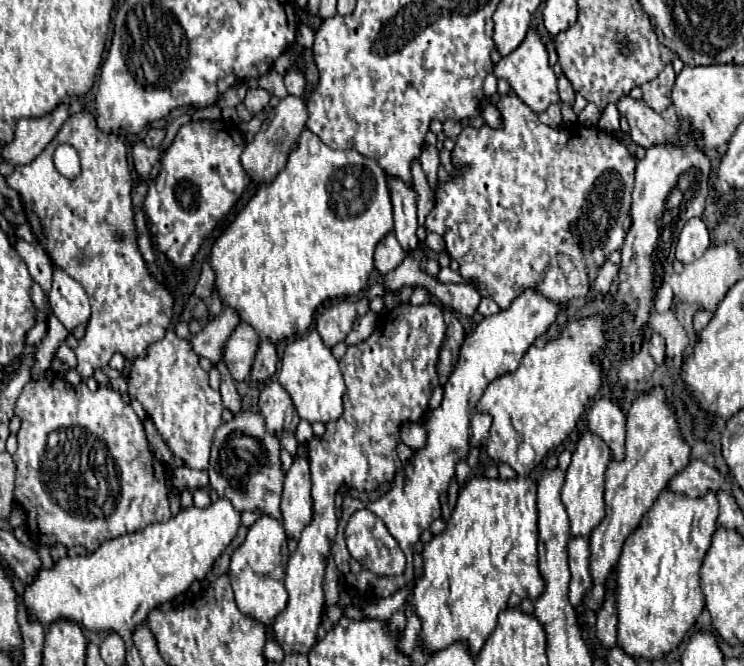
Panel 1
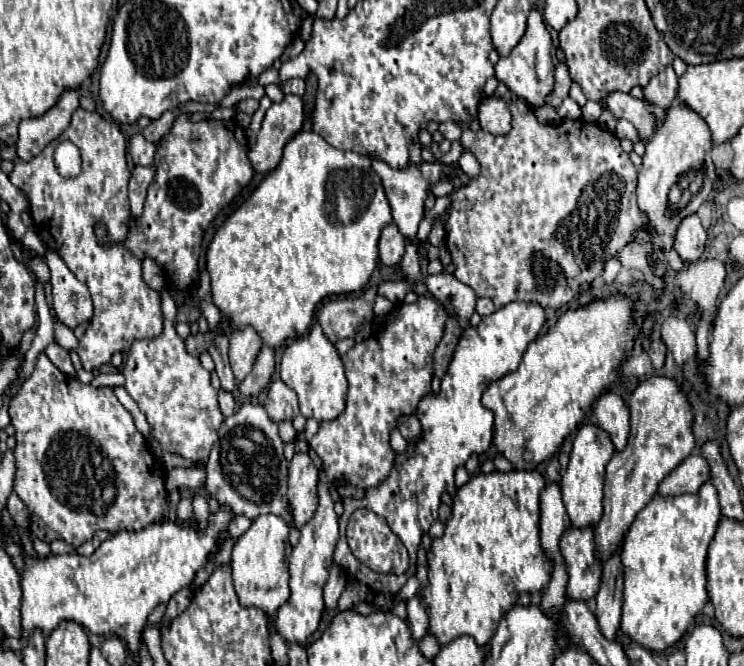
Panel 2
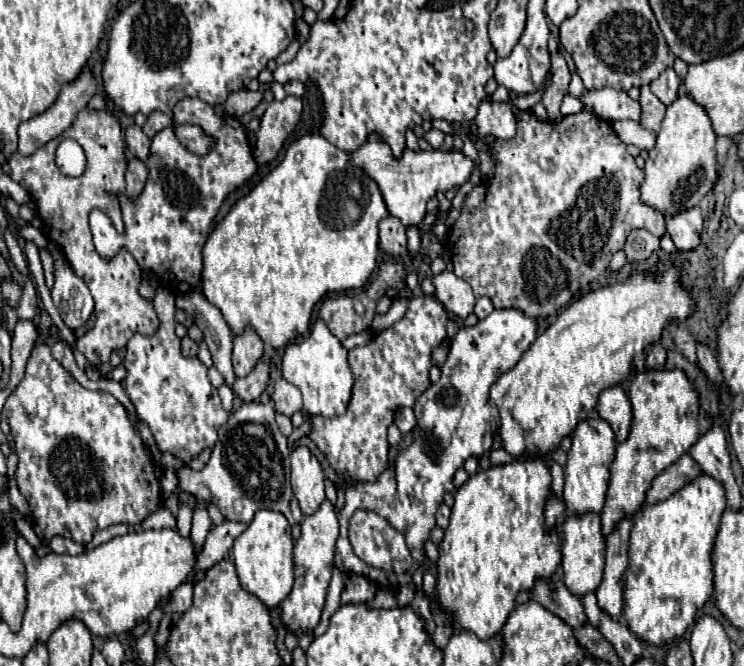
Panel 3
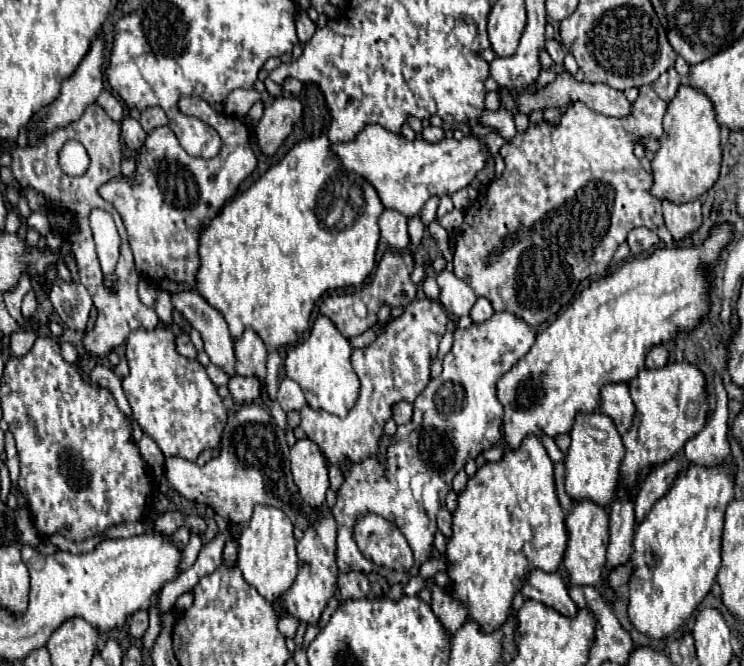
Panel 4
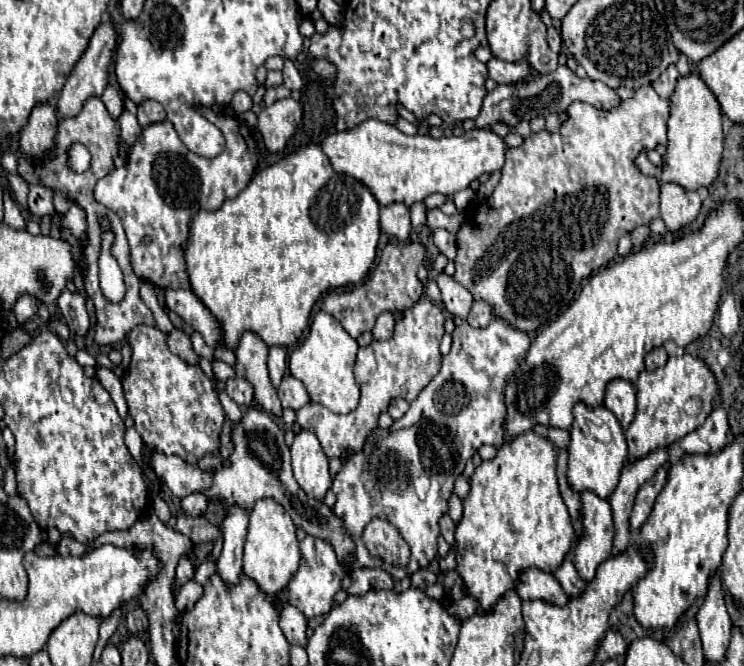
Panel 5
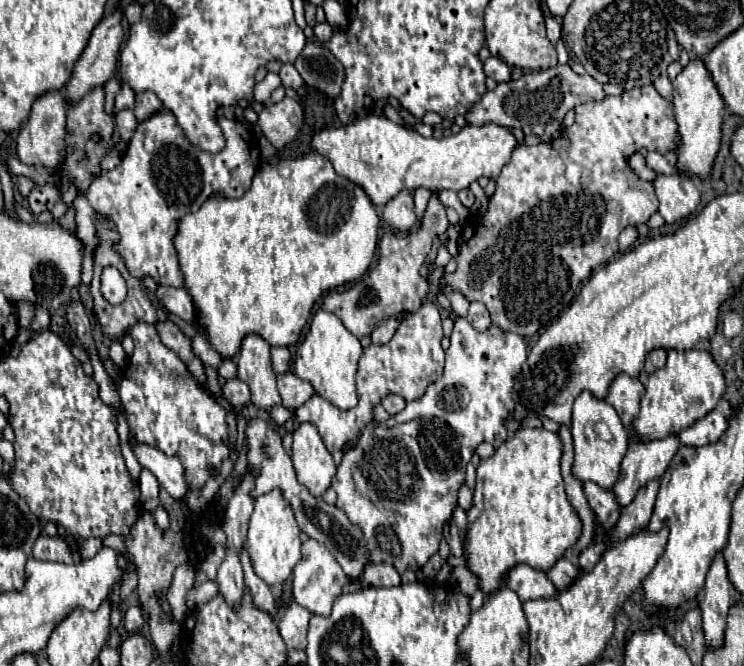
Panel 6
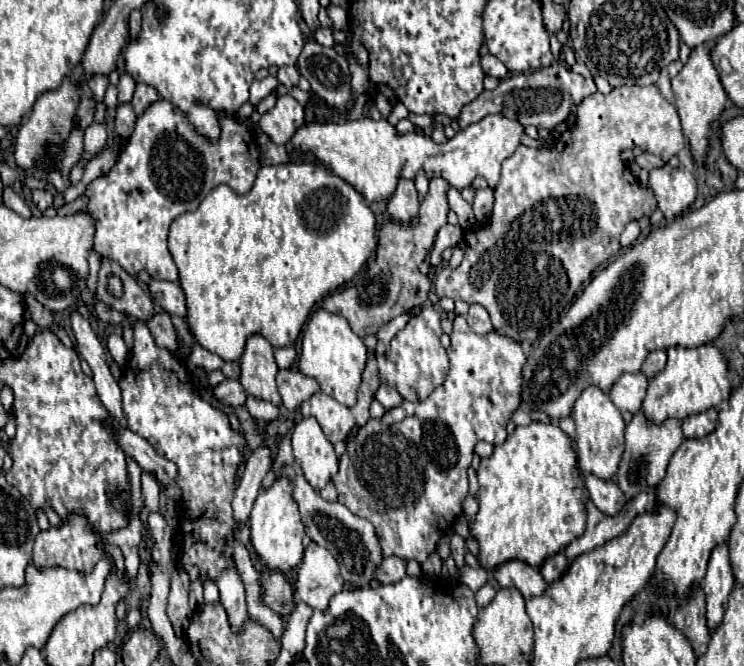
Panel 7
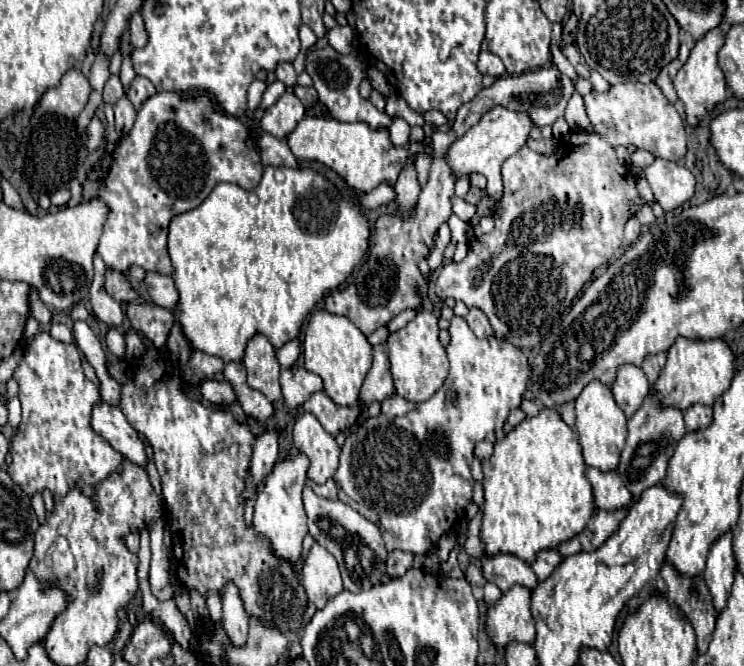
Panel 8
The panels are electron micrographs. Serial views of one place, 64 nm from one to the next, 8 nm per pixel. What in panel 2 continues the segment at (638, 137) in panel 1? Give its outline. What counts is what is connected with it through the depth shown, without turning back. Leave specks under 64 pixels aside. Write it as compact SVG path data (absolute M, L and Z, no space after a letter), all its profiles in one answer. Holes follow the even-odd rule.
M610 92L608 96L604 96L604 100L600 102L602 108L610 110L614 114L614 118L626 118L630 120L642 140L650 140L650 136L656 132L656 128L660 126L660 120L656 120L644 106L644 100L632 98L630 94L624 92Z

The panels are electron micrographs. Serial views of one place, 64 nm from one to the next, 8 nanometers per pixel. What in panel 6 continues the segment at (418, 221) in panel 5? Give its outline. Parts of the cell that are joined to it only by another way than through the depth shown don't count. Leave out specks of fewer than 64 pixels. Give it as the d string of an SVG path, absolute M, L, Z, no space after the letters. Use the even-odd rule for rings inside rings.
M416 188L416 192L414 192L414 204L416 204L416 216L418 216L418 220L422 218L430 196L432 196L432 192L428 192L428 188Z

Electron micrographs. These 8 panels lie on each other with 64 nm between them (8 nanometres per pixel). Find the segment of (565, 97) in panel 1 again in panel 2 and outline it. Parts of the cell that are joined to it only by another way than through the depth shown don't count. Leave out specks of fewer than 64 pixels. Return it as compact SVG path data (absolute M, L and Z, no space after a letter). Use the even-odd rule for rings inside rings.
M560 60L554 68L554 90L552 90L552 96L548 98L566 98L570 84L572 84L572 78L570 78L568 66L564 64L564 60Z

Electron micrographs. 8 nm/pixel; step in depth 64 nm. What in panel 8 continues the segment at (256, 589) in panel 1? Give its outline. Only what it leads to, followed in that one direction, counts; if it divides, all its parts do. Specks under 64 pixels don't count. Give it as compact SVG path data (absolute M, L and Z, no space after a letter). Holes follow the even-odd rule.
M290 452L286 458L278 460L272 472L264 480L264 488L258 494L256 510L254 510L254 528L260 536L266 536L274 548L274 552L290 562L296 562L302 554L302 540L308 534L306 512L302 502L302 490L306 486L308 458L304 452Z

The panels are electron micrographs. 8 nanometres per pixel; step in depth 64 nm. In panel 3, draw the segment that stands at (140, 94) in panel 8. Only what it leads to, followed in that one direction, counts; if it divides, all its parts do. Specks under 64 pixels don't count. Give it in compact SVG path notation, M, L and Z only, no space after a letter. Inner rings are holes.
M152 112L152 114L146 116L146 122L144 122L142 130L144 130L144 134L148 138L152 138L156 132L160 132L162 128L166 128L170 124L172 124L172 118L170 116L166 116L164 112Z

